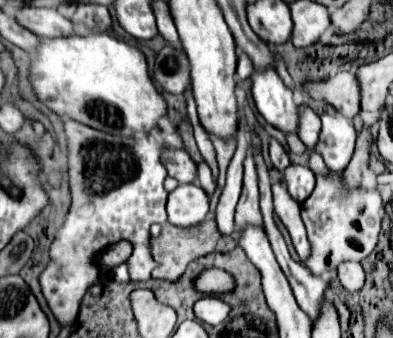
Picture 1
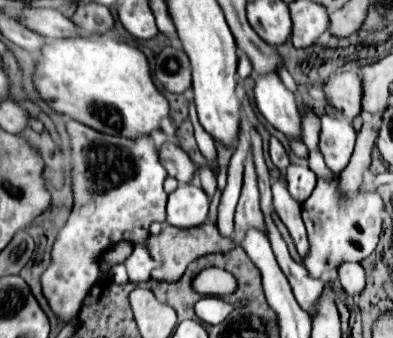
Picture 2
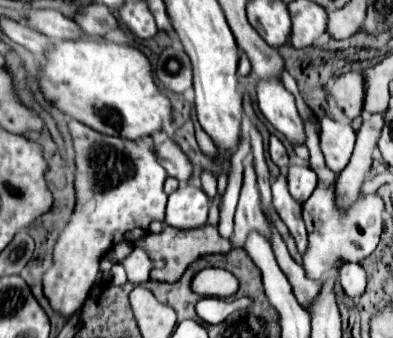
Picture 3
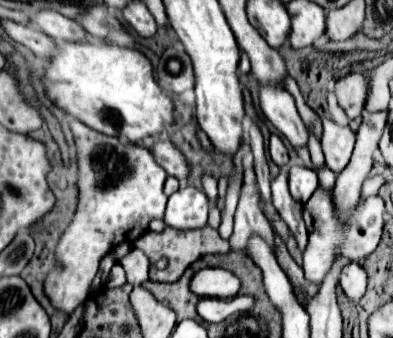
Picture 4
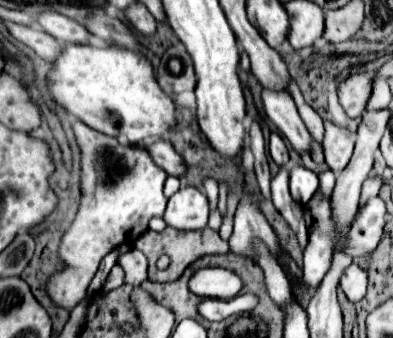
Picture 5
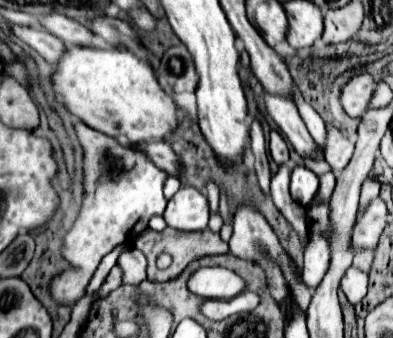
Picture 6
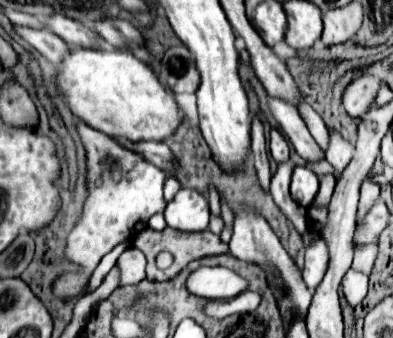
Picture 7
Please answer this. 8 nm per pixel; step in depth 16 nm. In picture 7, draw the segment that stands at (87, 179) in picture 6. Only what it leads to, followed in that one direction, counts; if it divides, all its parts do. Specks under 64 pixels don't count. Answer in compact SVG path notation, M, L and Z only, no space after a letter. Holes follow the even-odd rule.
M76 122L76 130L80 136L80 142L86 150L86 190L88 196L82 206L82 214L74 228L70 230L66 238L64 254L66 258L76 264L78 272L66 272L64 276L56 278L52 282L54 296L58 300L70 302L74 298L84 296L84 288L102 260L104 254L108 254L116 244L124 240L132 240L138 236L144 228L148 228L148 220L154 214L164 212L166 200L162 196L162 186L166 182L166 172L156 168L152 162L148 162L142 154L124 148L114 138L90 128L84 122Z

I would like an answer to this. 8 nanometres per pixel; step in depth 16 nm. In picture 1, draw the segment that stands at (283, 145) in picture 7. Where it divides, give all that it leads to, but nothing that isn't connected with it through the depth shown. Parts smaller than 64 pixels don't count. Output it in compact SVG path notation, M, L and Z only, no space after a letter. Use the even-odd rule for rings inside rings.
M272 140L272 142L270 142L270 160L272 160L274 168L280 170L280 172L284 172L284 170L290 166L288 154L284 152L284 146L282 146L278 140Z

